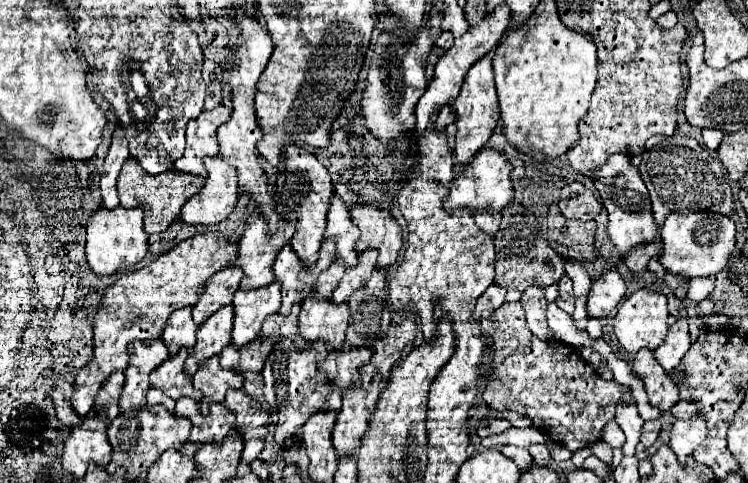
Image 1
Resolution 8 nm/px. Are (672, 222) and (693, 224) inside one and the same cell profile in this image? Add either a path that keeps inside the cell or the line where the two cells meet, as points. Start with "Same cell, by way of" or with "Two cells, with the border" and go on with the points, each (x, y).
Same cell, by way of (673, 232)

